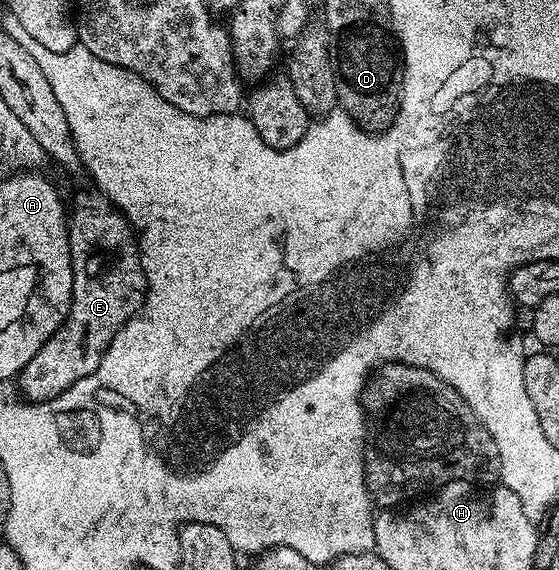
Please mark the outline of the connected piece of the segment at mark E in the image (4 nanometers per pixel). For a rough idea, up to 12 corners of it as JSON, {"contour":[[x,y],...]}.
{"contour":[[97,190],[69,213],[76,287],[17,377],[51,400],[146,301],[132,225]]}

